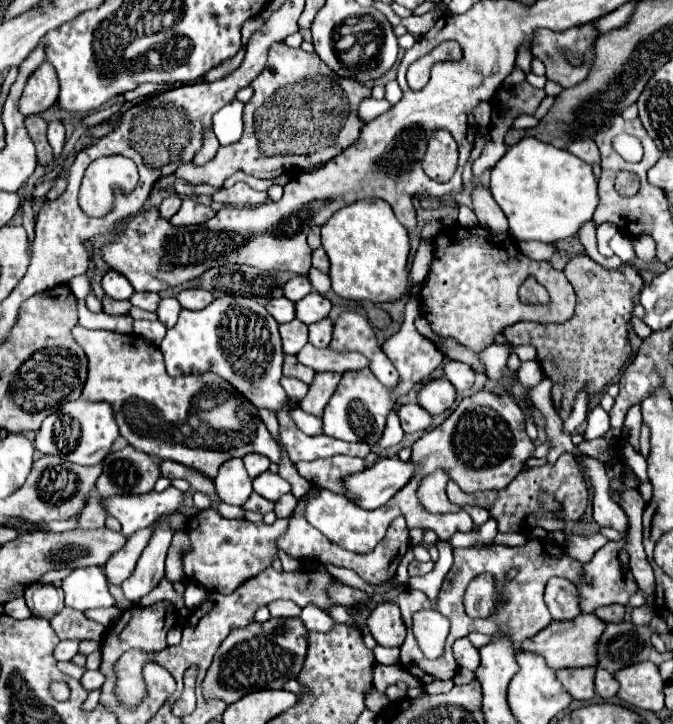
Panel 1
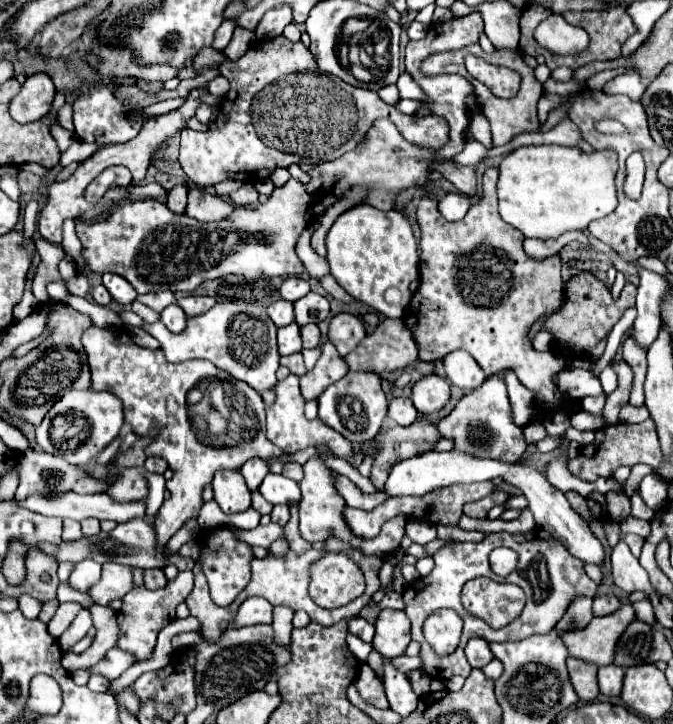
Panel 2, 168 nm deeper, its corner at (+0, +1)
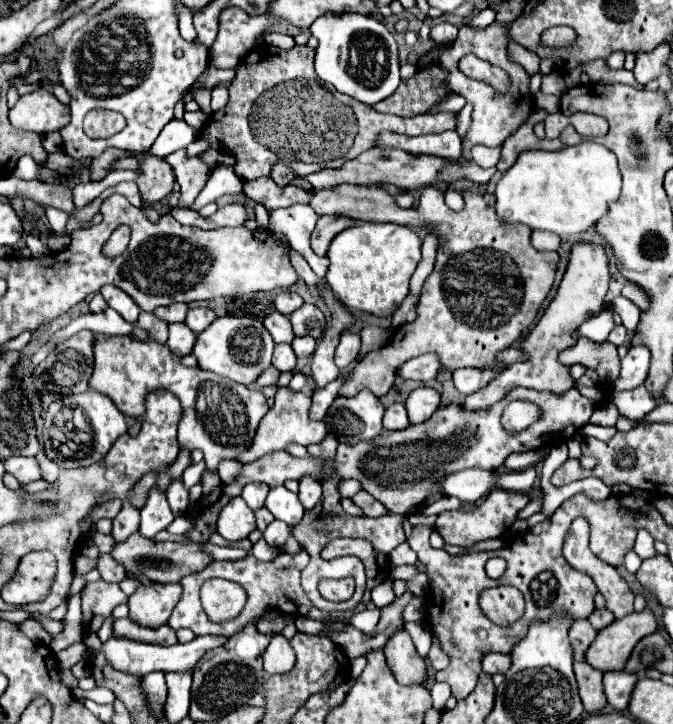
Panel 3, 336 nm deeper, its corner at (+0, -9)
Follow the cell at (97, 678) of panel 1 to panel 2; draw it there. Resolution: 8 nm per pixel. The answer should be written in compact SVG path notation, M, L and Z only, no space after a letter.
M114 647L114 649L110 649L110 651L106 653L106 657L104 657L102 661L98 661L94 667L90 667L90 671L96 673L96 675L106 677L108 681L114 681L114 679L118 679L132 663L134 663L134 661L132 661L130 653L124 653L124 651L120 651L120 649Z

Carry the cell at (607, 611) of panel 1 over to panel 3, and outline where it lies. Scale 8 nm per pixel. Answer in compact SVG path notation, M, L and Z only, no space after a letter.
M596 609L596 611L592 611L592 613L588 615L588 621L590 621L590 625L592 625L596 631L600 631L600 629L608 627L608 625L614 621L614 615L612 615L608 609Z

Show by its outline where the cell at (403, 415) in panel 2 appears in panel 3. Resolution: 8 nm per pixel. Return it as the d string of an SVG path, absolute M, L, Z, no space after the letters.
M394 403L386 409L384 413L384 429L390 429L390 431L398 431L398 429L404 429L408 427L410 421L408 421L408 415L406 415L406 409L402 403Z

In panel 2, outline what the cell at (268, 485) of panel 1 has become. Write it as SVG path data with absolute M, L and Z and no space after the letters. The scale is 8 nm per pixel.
M268 473L262 481L262 485L258 487L258 491L266 497L268 503L272 505L292 505L300 501L300 487L296 481L284 477L284 475L274 475Z

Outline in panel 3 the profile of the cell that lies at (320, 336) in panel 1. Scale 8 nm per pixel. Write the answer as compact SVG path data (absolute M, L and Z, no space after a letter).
M294 337L292 341L292 349L296 353L296 357L310 357L314 353L316 341L312 337Z

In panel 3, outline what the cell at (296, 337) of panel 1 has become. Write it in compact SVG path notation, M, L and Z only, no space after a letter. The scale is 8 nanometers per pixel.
M276 345L274 357L272 357L272 365L278 371L294 371L294 367L296 367L296 355L294 355L292 347L290 345Z

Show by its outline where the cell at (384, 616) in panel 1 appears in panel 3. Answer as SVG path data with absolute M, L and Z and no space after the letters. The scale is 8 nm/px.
M406 629L398 631L384 647L388 655L388 665L392 667L396 679L402 685L424 685L428 681L428 665L422 659L406 633Z

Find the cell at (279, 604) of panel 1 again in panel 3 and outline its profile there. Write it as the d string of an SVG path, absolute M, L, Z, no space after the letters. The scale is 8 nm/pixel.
M274 635L262 659L264 659L264 673L282 675L282 673L288 673L290 667L294 665L294 651L284 635Z

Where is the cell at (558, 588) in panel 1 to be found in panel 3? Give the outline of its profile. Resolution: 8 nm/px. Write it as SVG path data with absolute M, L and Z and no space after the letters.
M576 619L574 625L570 627L570 641L574 647L574 659L576 661L584 661L584 655L588 651L588 647L592 645L592 641L596 639L598 631L594 631L594 627L590 627L590 623L586 619Z

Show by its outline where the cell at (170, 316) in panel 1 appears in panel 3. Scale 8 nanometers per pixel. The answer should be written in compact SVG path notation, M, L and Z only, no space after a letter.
M172 323L170 325L170 337L168 337L168 347L174 355L184 357L190 355L196 343L196 335L184 325L184 323Z

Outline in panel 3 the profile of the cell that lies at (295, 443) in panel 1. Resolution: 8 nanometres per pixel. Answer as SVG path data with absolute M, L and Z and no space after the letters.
M288 387L278 389L274 407L262 417L248 451L242 451L238 455L238 461L242 461L242 463L256 461L260 455L266 455L276 449L284 449L288 443L300 443L304 447L312 445L312 443L320 443L326 435L326 425L312 421L308 415L310 415L310 397L306 393L294 393Z

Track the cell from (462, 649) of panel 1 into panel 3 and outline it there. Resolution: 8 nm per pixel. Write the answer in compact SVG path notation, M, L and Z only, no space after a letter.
M488 653L482 659L482 669L490 675L494 673L506 673L512 665L512 657L510 655L502 655L502 653Z

